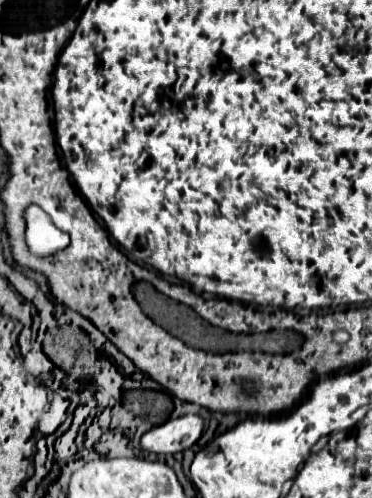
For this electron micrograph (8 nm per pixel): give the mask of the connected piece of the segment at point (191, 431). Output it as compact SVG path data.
M195 414L167 420L143 434L141 448L155 454L175 454L191 448L201 438L204 427L204 420Z

